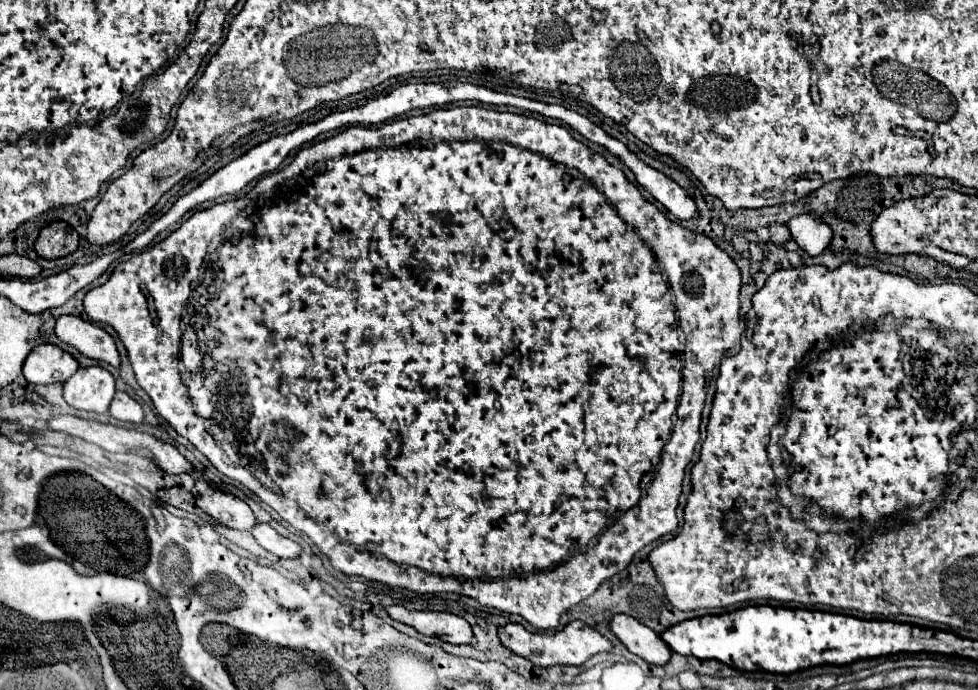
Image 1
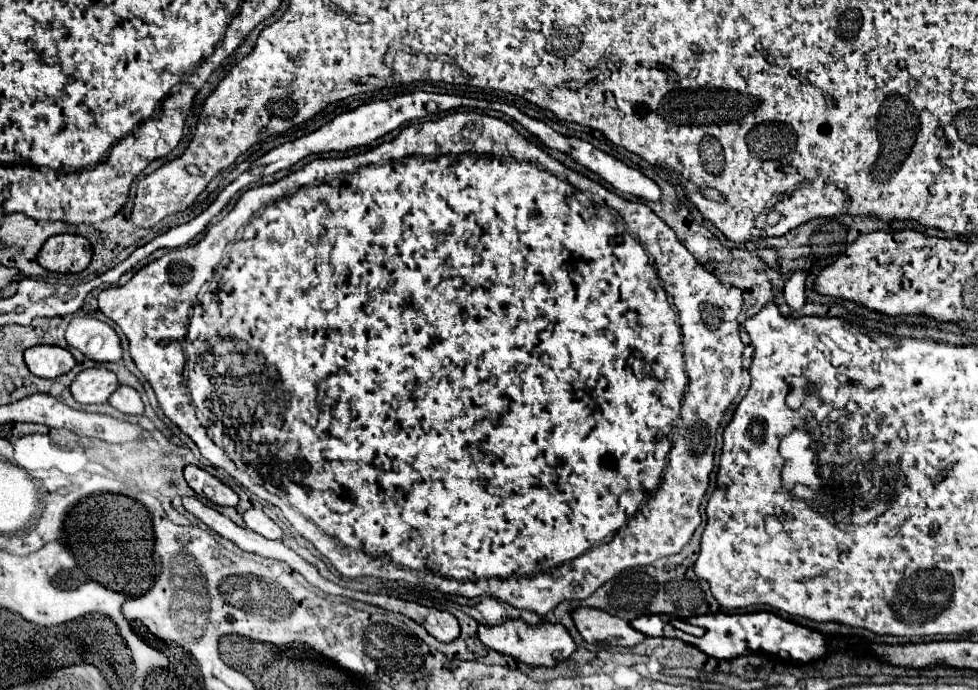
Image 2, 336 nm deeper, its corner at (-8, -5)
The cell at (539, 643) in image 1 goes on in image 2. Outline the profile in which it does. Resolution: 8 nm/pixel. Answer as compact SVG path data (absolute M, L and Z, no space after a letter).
M508 619L506 623L494 625L494 627L480 625L478 627L478 637L486 647L490 647L494 651L500 651L504 655L512 655L514 659L520 659L522 663L528 663L528 665L534 665L534 667L538 667L538 665L554 667L556 663L568 659L576 651L576 645L574 645L572 637L568 635L566 627L564 625L554 625L554 623L528 625L522 619Z

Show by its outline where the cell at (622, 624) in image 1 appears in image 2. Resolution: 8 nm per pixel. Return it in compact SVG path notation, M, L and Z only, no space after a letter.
M576 607L572 611L574 625L586 643L608 643L632 647L644 641L644 635L636 631L624 619L616 619L606 611L596 611L592 607Z

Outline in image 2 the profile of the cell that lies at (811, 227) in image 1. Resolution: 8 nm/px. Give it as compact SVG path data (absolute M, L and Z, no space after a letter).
M796 271L796 273L790 275L790 279L784 285L784 299L790 305L790 309L794 309L794 311L802 309L802 305L806 303L806 299L804 299L804 279L806 279L804 271Z

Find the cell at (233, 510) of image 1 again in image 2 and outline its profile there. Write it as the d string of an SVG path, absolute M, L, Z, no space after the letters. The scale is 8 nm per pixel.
M186 465L184 477L198 497L204 497L216 505L232 505L232 507L238 505L238 495L228 485L224 485L220 479L206 473L204 469L196 465Z

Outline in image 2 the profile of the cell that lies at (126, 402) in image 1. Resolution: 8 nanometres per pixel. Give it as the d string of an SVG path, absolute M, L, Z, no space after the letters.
M120 385L110 395L108 403L112 407L116 407L118 411L128 413L128 415L142 415L142 411L144 411L144 405L142 405L142 399L140 399L138 391L134 387L126 387L126 385Z

